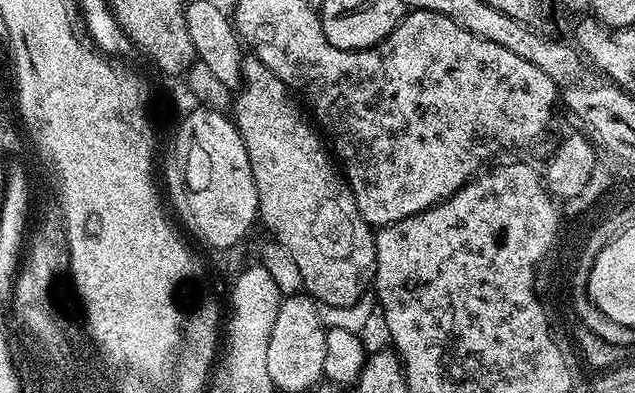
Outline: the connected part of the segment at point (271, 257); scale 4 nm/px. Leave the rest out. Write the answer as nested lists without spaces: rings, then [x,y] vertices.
[[[254,55],[245,56],[242,84],[235,94],[230,113],[236,122],[236,130],[242,135],[246,155],[250,159],[262,225],[264,221],[265,227],[276,236],[277,241],[268,241],[261,247],[258,263],[270,273],[278,285],[278,291],[283,295],[301,292],[301,277],[308,296],[321,306],[329,305],[332,308],[323,310],[325,326],[359,334],[360,329],[367,327],[372,309],[374,313],[374,297],[369,292],[376,280],[374,229],[366,223],[366,219],[362,219],[358,203],[354,203],[352,190],[338,172],[321,134],[311,124],[308,126],[304,122],[303,115],[296,110],[291,99],[293,100],[288,86],[282,83],[282,79],[278,79],[278,75],[274,75],[274,71],[270,71],[270,67],[266,67],[266,63],[262,63]]]

